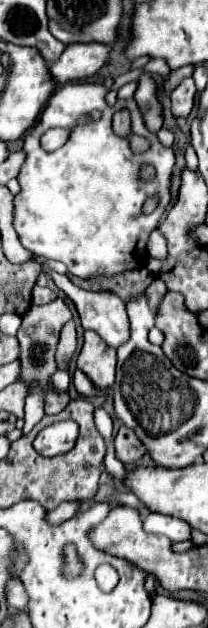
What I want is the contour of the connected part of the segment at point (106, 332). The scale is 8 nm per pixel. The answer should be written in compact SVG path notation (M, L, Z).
M44 268L54 284L76 304L78 308L78 314L80 314L80 322L82 322L82 328L84 330L94 330L108 346L112 348L118 348L120 344L128 342L128 334L130 334L130 322L128 322L128 314L126 314L126 304L112 292L90 292L90 290L82 290L78 288L76 284L72 284L72 280L64 274L58 274L58 272L52 272L48 268Z

